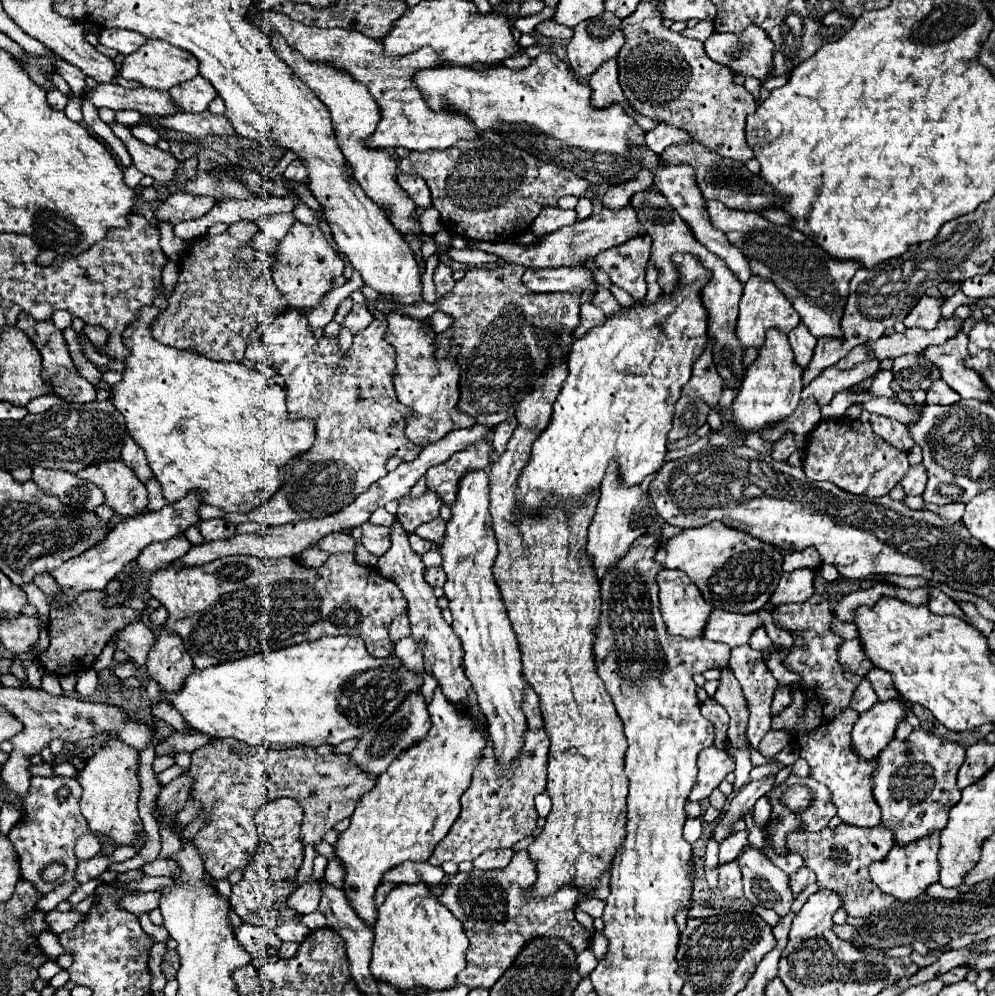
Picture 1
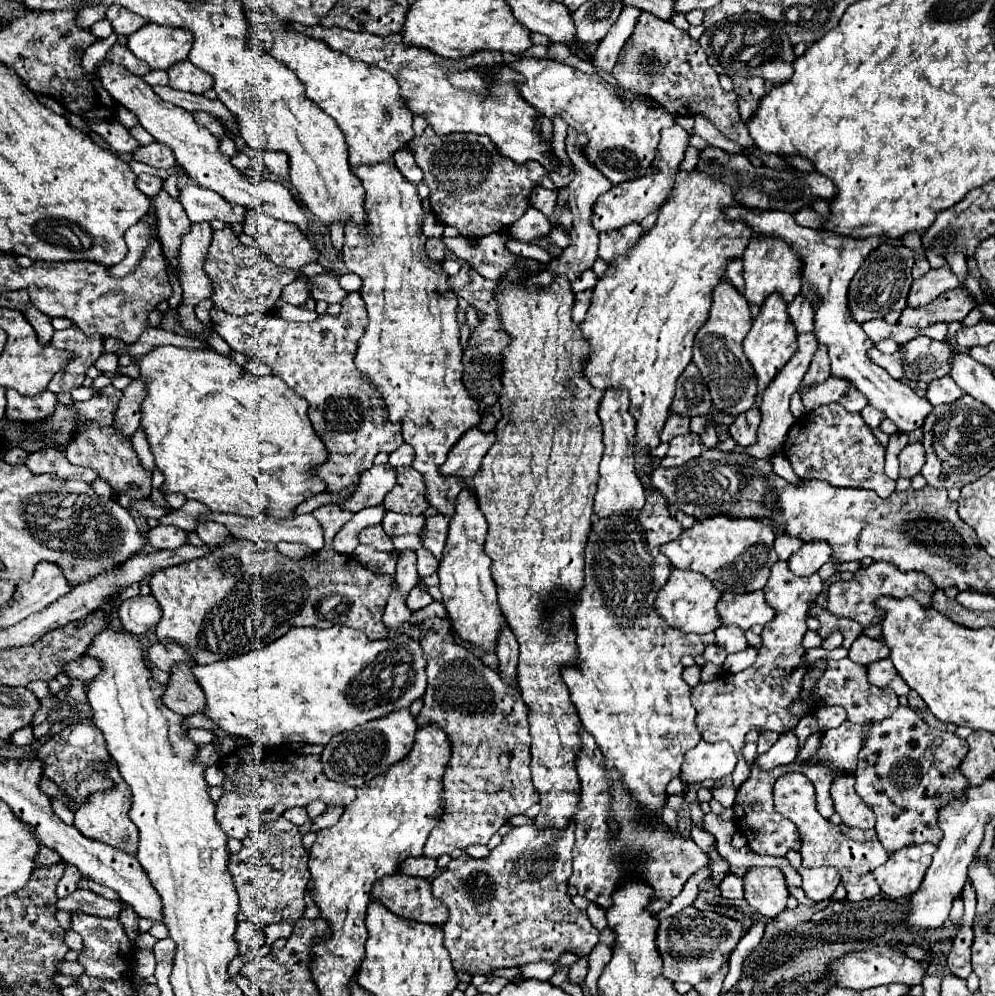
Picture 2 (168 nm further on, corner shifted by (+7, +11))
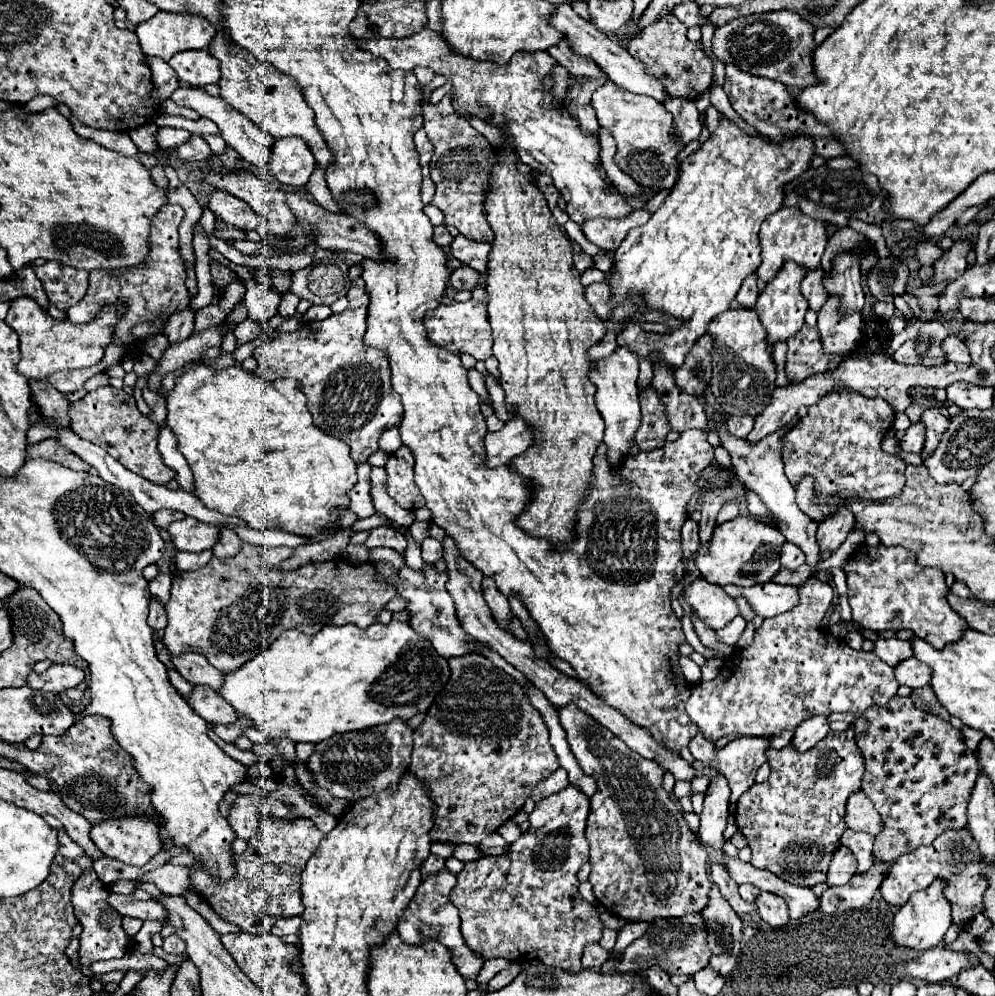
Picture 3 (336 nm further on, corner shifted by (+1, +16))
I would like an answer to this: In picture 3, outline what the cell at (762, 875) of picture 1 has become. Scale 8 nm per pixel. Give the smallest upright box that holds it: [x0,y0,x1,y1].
[755,892,789,928]

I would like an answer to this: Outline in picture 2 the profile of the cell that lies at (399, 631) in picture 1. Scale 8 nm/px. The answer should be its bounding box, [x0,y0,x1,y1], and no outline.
[395,551,421,599]

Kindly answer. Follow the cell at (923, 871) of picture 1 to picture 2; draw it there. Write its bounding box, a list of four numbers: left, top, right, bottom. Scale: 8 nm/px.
[873,843,937,899]

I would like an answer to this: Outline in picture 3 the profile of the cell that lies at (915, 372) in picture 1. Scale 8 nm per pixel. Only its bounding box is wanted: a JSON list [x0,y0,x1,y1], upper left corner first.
[943,336,971,362]

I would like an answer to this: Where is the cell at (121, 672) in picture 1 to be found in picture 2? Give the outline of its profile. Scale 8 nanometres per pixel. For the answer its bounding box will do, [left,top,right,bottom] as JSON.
[65,655,101,681]

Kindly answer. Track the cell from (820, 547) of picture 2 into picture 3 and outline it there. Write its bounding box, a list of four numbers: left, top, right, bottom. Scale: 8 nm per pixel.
[817,508,855,552]

